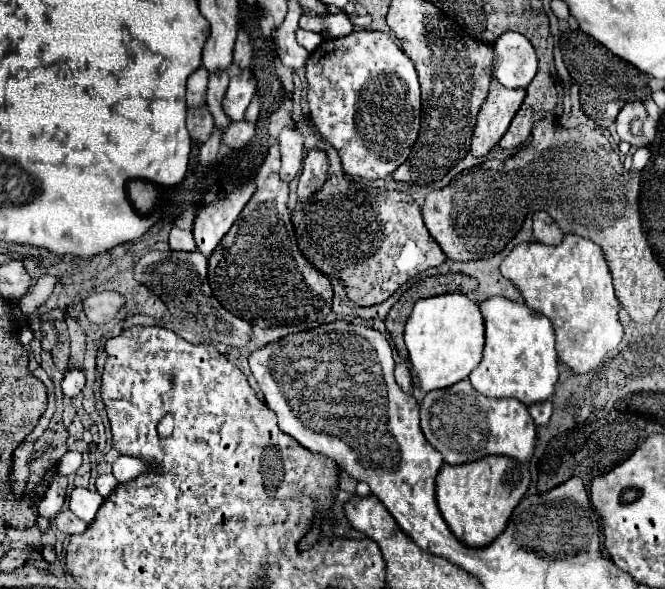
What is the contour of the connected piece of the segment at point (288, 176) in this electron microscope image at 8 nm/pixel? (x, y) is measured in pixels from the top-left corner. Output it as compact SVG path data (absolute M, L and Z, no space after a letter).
M284 127L280 133L280 153L282 153L282 169L280 169L280 179L282 181L292 181L304 159L304 137L296 127Z

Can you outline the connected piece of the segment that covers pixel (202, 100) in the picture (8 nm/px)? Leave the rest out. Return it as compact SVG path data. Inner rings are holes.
M200 67L188 79L188 89L186 89L188 109L206 105L206 87L208 87L208 71Z

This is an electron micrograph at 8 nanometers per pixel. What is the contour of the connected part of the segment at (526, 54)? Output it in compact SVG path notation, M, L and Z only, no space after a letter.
M506 31L494 43L494 77L504 87L528 87L536 75L536 63L534 47L522 33Z

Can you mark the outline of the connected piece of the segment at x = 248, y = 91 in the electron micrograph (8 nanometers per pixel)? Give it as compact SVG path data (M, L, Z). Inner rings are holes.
M248 69L230 79L230 87L222 99L222 107L226 109L226 115L232 121L244 119L244 113L250 105L254 89L256 89L256 79L254 79L252 71L248 71Z

